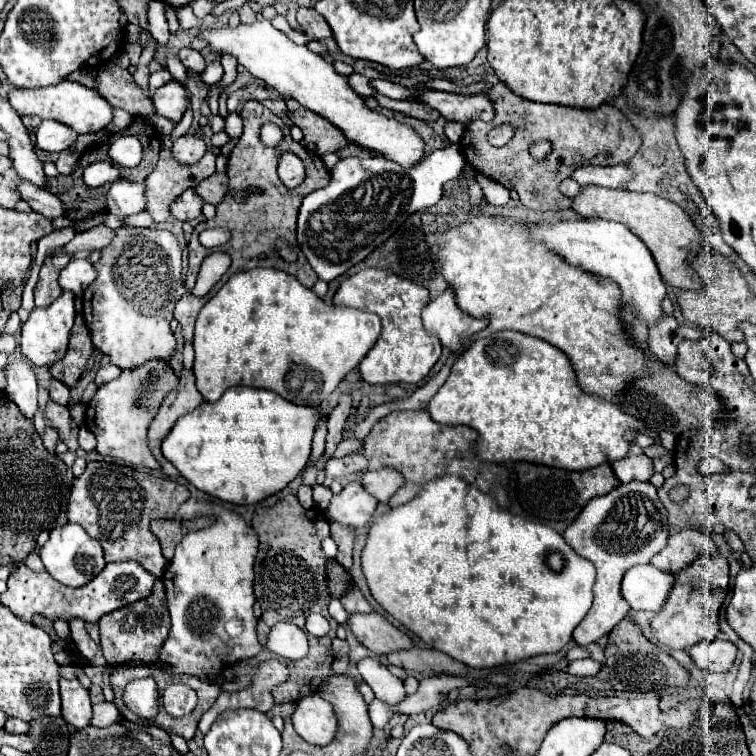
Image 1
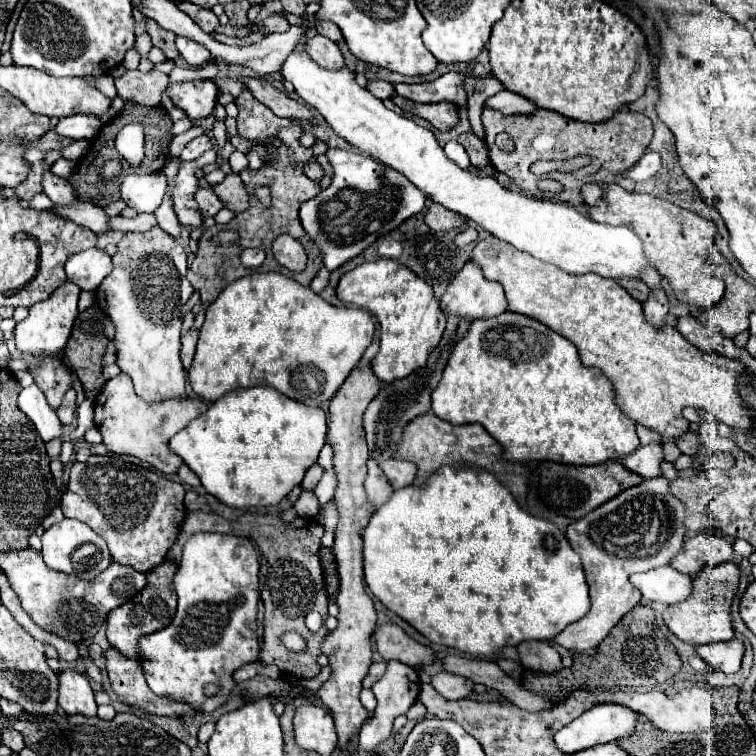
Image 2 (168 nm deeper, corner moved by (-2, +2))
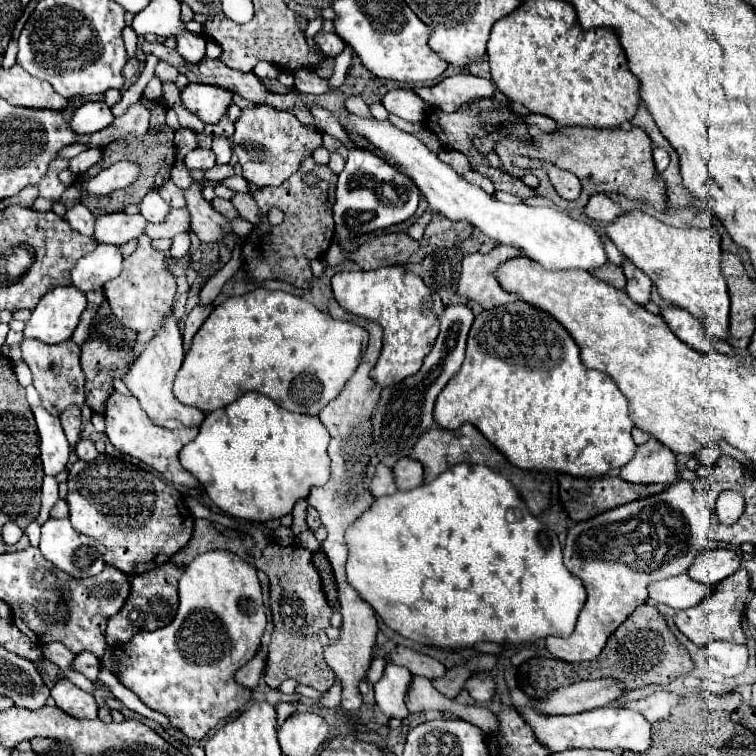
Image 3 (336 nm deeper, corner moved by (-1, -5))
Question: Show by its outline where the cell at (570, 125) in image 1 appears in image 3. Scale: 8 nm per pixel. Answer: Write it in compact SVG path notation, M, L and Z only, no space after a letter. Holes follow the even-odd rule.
M566 127L562 133L542 135L540 143L532 141L530 145L522 143L522 141L502 139L496 145L496 153L502 159L502 163L504 163L504 167L510 175L520 177L522 173L534 173L540 179L540 187L536 189L538 197L552 199L560 209L570 209L570 201L562 199L554 191L548 175L542 175L540 171L534 171L534 169L518 169L514 165L514 157L522 155L522 157L532 157L532 159L542 159L542 161L548 161L548 163L556 165L558 169L574 173L582 183L582 193L572 205L580 207L580 209L588 203L590 193L620 193L626 199L648 203L648 205L656 207L658 211L666 211L666 207L668 207L668 203L666 203L666 183L660 179L660 175L654 169L652 141L650 141L648 133L638 129L638 127L632 127L632 129Z

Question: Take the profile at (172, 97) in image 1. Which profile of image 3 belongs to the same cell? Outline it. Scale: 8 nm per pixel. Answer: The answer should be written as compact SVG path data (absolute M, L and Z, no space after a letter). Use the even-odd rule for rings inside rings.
M190 83L182 89L182 103L204 123L218 123L232 103L232 93L216 85Z

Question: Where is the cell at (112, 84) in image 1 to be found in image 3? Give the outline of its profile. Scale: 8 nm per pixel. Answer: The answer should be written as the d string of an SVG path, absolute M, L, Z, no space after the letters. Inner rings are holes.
M154 77L154 79L148 83L148 87L144 89L144 97L150 99L150 101L162 97L162 85L160 85L160 81L158 81L156 77Z

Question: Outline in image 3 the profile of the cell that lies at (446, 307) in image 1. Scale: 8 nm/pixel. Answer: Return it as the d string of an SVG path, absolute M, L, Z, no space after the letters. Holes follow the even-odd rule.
M496 245L486 255L466 255L462 261L462 275L458 285L458 295L462 297L462 301L478 301L484 309L490 309L520 299L516 293L506 293L494 277L498 265L520 255L522 251L514 249L514 245Z

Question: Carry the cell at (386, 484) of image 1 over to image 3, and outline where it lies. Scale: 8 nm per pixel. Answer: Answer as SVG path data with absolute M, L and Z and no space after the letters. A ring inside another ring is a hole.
M402 457L394 465L394 477L396 477L398 489L412 489L412 487L422 485L422 481L424 481L424 467L416 459Z

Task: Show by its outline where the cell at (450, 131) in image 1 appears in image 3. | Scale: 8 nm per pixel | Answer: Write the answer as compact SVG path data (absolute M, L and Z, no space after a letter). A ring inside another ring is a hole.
M460 73L460 75L452 75L446 77L442 83L436 83L432 87L418 87L414 89L430 107L434 109L442 109L446 113L484 99L484 97L492 97L496 87L492 81L470 75L470 73Z

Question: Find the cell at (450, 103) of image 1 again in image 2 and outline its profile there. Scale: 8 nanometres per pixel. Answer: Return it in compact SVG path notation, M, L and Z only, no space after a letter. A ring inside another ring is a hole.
M501 90L495 96L487 98L483 106L491 108L491 110L497 110L501 114L531 114L537 108L527 98L523 98L519 94L513 94L509 90Z

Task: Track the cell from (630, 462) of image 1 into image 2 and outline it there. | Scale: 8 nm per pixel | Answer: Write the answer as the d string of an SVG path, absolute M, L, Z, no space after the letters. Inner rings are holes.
M657 442L639 446L635 452L631 452L629 456L625 456L621 460L621 464L627 470L633 470L635 474L639 474L643 478L661 476L661 470L659 470L661 462L663 462L663 450L661 450L661 444L657 444Z

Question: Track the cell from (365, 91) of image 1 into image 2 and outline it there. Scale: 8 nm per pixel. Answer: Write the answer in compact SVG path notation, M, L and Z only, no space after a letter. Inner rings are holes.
M377 80L377 82L367 82L367 90L379 98L379 100L385 100L385 98L391 98L395 96L395 90L391 86L391 82L385 82L385 80Z

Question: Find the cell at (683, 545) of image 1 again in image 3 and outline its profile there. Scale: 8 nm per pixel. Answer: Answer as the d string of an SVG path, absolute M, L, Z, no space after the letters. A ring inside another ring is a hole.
M714 549L714 551L704 551L696 557L692 567L688 569L688 575L694 581L706 583L706 585L716 585L724 577L730 577L740 569L738 553L734 549Z

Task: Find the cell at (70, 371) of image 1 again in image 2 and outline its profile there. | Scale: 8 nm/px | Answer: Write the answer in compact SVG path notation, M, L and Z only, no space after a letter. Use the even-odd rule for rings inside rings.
M91 306L91 308L79 312L79 316L75 320L75 326L73 326L73 332L71 332L71 338L69 338L67 348L65 348L65 358L69 362L69 368L81 380L85 396L89 400L93 400L105 384L105 378L101 374L101 358L103 358L105 348L109 344L109 336L105 332L113 332L113 324L99 310L99 306Z

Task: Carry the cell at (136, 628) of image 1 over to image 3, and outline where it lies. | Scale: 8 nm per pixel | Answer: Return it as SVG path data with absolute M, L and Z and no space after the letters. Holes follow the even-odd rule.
M172 561L164 563L158 569L152 569L148 573L136 575L130 579L130 595L124 603L124 607L108 619L106 627L106 641L108 645L126 643L130 637L134 637L140 631L154 631L162 625L168 625L178 609L178 579L182 575L182 569L176 567Z

